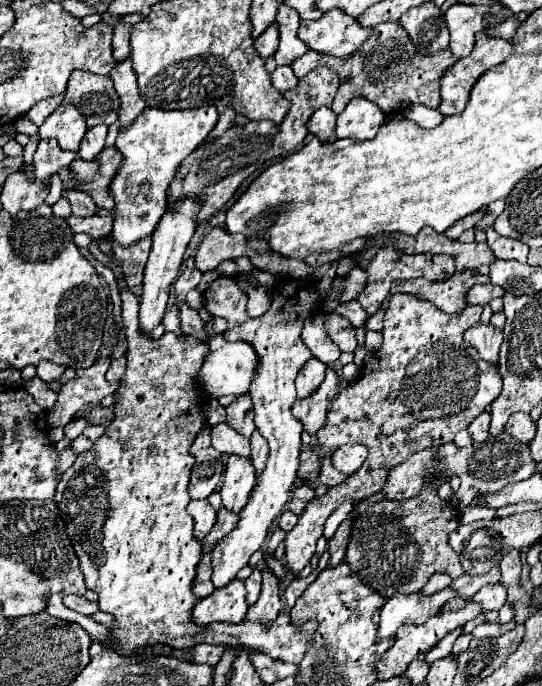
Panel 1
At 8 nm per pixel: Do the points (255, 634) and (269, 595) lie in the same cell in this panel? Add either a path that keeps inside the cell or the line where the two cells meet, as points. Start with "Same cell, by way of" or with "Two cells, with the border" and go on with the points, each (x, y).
Two cells, with the border (244, 621), (251, 622), (252, 624), (261, 624), (264, 628), (268, 628), (268, 626), (271, 626), (271, 623), (275, 622), (278, 614), (282, 611)

